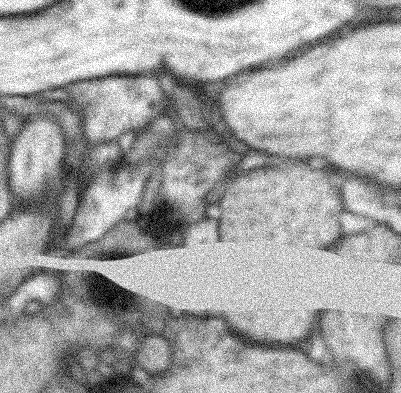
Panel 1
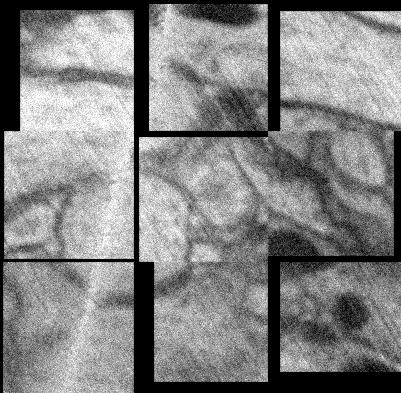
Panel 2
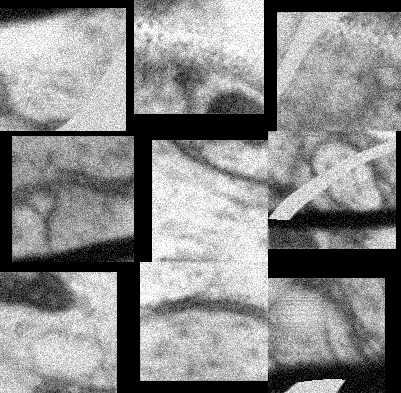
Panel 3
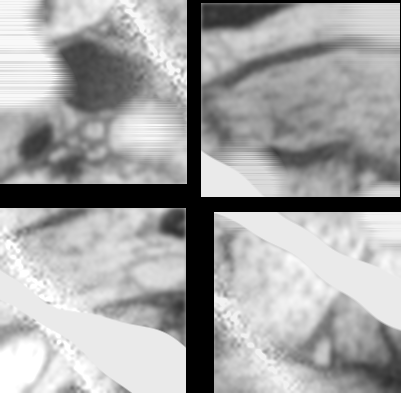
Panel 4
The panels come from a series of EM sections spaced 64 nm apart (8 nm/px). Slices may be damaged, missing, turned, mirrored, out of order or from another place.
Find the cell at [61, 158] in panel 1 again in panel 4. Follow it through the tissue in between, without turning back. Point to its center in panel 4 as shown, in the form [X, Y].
[18, 360]

